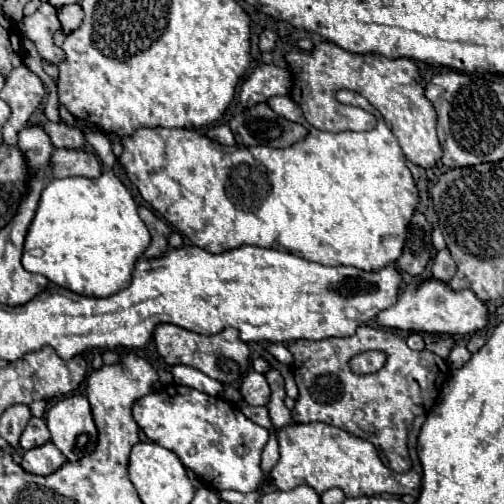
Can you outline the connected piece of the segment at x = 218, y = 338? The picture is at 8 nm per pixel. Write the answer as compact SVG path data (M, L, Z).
M160 324L154 330L154 342L158 348L158 354L166 360L166 364L174 366L174 364L186 364L192 368L198 368L200 372L204 372L206 376L222 382L222 384L232 384L236 380L240 380L242 376L246 376L248 372L248 356L250 350L246 346L246 342L240 340L238 332L234 332L234 328L226 328L214 336L202 336L184 328L178 328L174 324Z

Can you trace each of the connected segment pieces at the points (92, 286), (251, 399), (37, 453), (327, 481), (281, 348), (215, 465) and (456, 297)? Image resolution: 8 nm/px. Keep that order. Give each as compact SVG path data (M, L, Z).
M88 131L85 133L85 139L95 150L96 155L100 157L103 164L102 176L92 180L92 178L56 178L56 180L50 180L46 184L46 188L42 190L42 196L40 196L40 202L38 202L38 208L36 208L36 214L30 222L30 228L28 228L28 234L26 234L26 242L24 242L24 252L22 252L22 266L32 272L32 274L42 274L46 276L50 282L74 292L74 294L80 294L80 296L112 296L114 292L120 292L122 288L126 288L130 284L130 276L132 276L132 270L134 270L134 262L144 254L144 250L150 246L150 232L146 228L146 224L140 220L138 216L138 208L136 208L136 202L132 198L132 194L126 190L126 186L114 176L113 166L115 165L117 158L113 154L111 149L111 141L100 132Z
M250 372L242 380L240 392L250 406L266 406L270 400L270 386L268 386L264 374L258 374L258 372Z
M46 442L44 446L28 450L24 454L20 466L30 474L48 476L48 474L56 472L64 462L66 462L66 458L62 456L62 452L58 452L58 448L54 448L54 444Z
M322 422L290 424L280 430L278 442L280 442L280 460L272 470L272 484L278 486L280 490L292 490L296 486L302 486L304 482L318 494L330 488L340 488L346 494L346 498L376 496L376 494L404 496L414 494L414 488L418 496L422 490L422 468L416 458L410 472L404 474L392 472L390 468L384 468L372 442L362 440L336 426Z
M273 343L267 347L269 353L279 362L291 365L293 356L283 343Z
M168 386L162 392L138 400L132 406L132 414L152 442L172 450L206 486L218 492L254 492L268 482L268 476L260 468L260 454L270 432L254 424L226 400L206 396L194 388L182 388L182 394L178 394L176 386Z
M424 280L416 290L412 290L412 284L406 284L398 292L398 300L388 310L382 310L376 316L378 326L384 328L396 328L406 332L428 332L428 334L474 334L476 330L482 330L486 326L488 310L484 302L480 302L474 292L470 290L452 290L442 280Z

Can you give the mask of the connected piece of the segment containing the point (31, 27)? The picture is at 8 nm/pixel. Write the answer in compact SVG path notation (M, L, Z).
M42 2L42 6L32 16L26 16L22 22L18 22L18 26L34 42L42 58L52 64L62 62L62 48L54 46L52 42L54 32L60 30L56 8L52 8L48 2Z

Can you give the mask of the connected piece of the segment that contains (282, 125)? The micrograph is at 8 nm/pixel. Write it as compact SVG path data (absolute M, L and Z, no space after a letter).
M256 104L242 110L230 120L228 126L240 146L264 144L272 148L288 148L308 136L308 130L302 124L284 120L266 104Z

